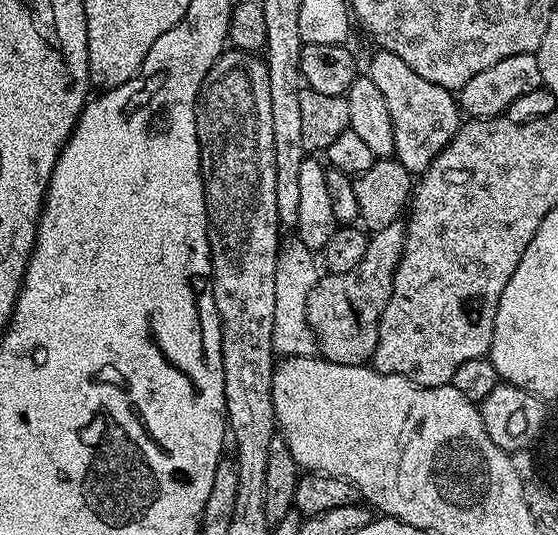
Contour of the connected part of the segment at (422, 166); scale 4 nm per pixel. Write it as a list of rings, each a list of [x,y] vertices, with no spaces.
[[[377,49],[376,55],[368,62],[366,76],[374,80],[376,87],[382,91],[386,100],[386,108],[390,108],[390,120],[394,124],[394,155],[414,176],[419,176],[430,168],[430,164],[454,140],[462,125],[462,111],[454,97],[453,91],[442,88],[438,84],[430,84],[430,80],[422,80],[402,56],[394,56],[394,52]]]

